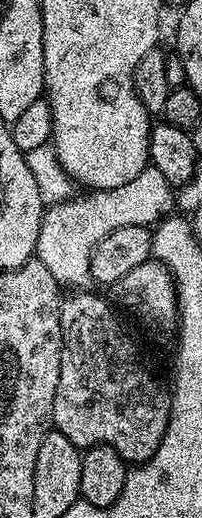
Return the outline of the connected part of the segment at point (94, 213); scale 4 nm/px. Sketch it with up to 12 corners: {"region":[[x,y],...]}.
{"region":[[152,165],[120,188],[49,207],[37,261],[62,288],[91,285],[108,232],[153,227],[176,206]]}

